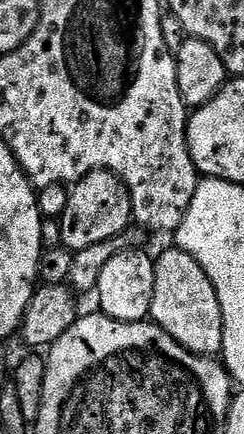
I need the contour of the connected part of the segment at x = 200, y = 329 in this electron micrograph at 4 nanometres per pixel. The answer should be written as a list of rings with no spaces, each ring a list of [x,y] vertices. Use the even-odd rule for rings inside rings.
[[[177,246],[170,247],[154,257],[155,281],[150,319],[194,356],[218,357],[223,350],[223,315],[221,302],[217,302],[217,290],[213,290],[213,282],[209,282],[209,274],[201,270],[197,258]]]

